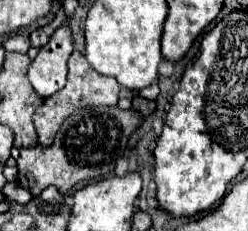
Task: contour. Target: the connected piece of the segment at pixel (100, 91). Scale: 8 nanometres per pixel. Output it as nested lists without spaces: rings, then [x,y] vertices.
[[[74,51],[70,55],[70,61],[68,61],[68,81],[66,81],[66,87],[62,91],[54,93],[52,97],[48,97],[36,109],[36,113],[32,117],[36,133],[38,133],[38,143],[44,145],[44,147],[50,147],[58,127],[62,125],[62,121],[68,115],[72,115],[76,109],[80,109],[80,107],[86,107],[86,105],[116,105],[118,103],[118,91],[120,91],[120,85],[116,83],[116,79],[104,77],[104,75],[96,73],[92,69],[92,65],[86,61],[84,55],[80,51]]]

